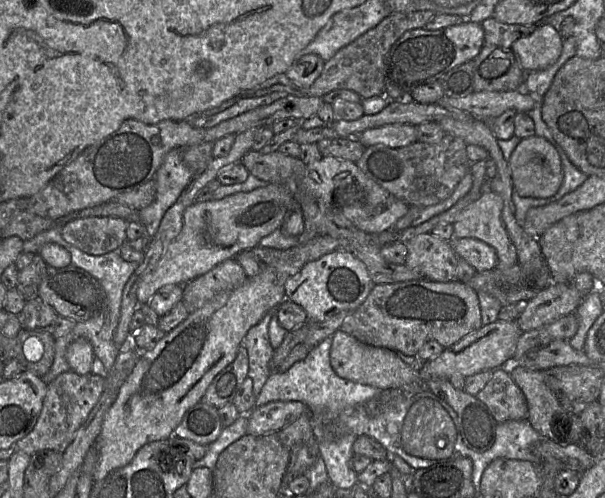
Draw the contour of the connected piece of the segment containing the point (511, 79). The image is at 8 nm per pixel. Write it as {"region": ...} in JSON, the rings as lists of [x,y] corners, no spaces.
{"region":[[[500,47],[500,52],[503,52],[511,61],[508,70],[497,76],[491,78],[484,78],[479,73],[481,64],[474,65],[474,80],[473,91],[507,91],[522,88],[522,83],[526,72],[520,67],[517,62],[514,52],[510,47]]]}

